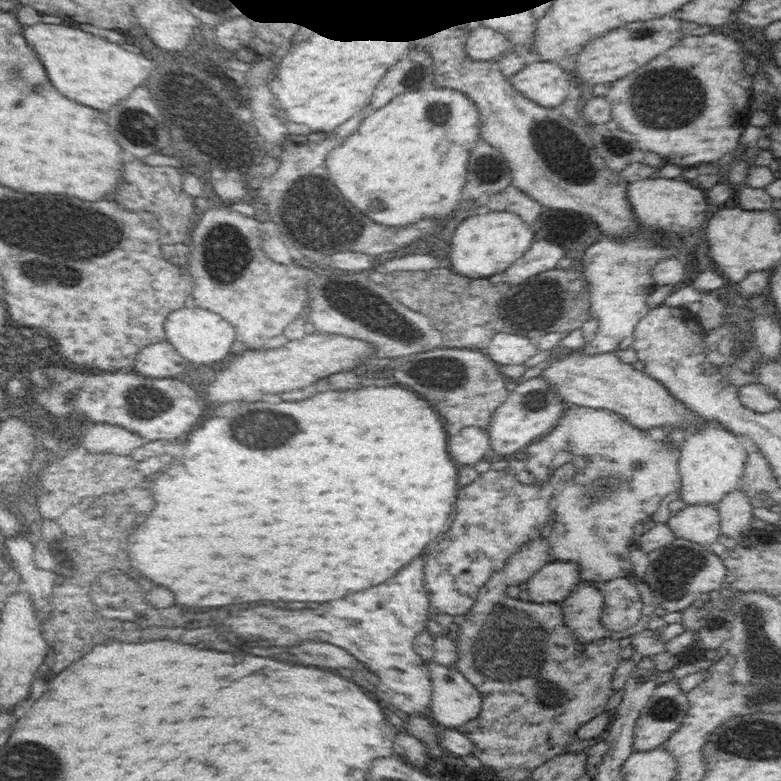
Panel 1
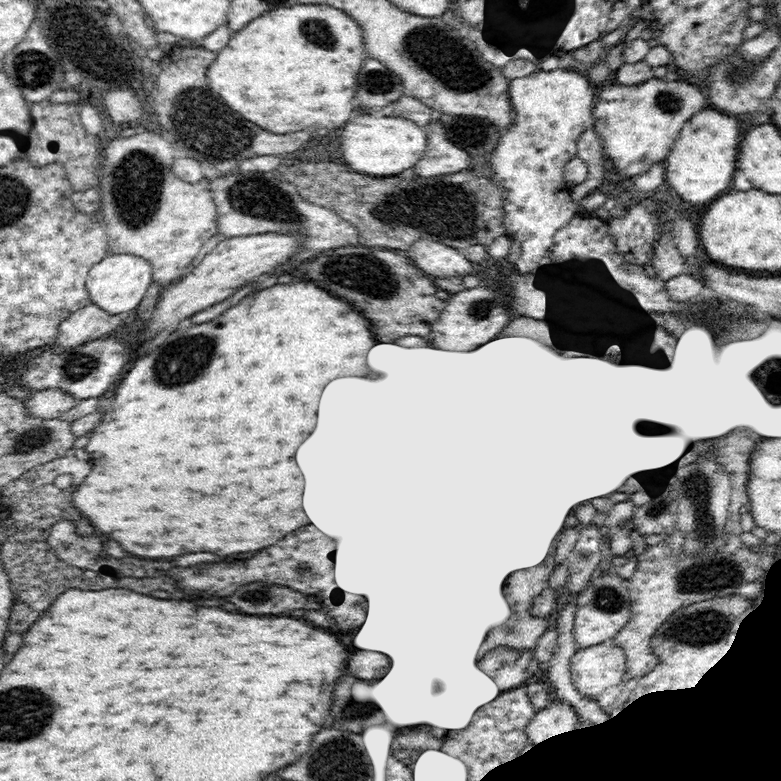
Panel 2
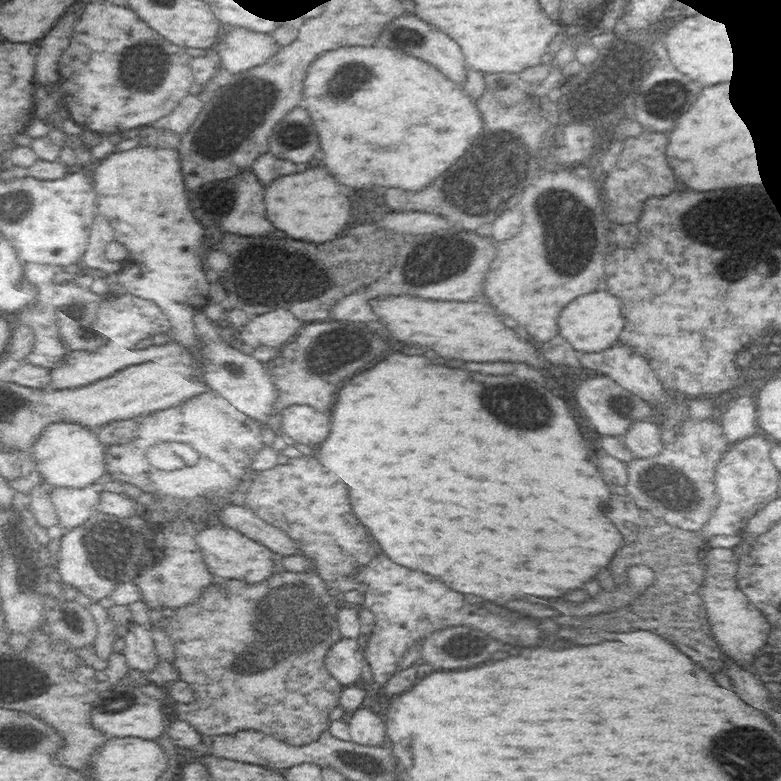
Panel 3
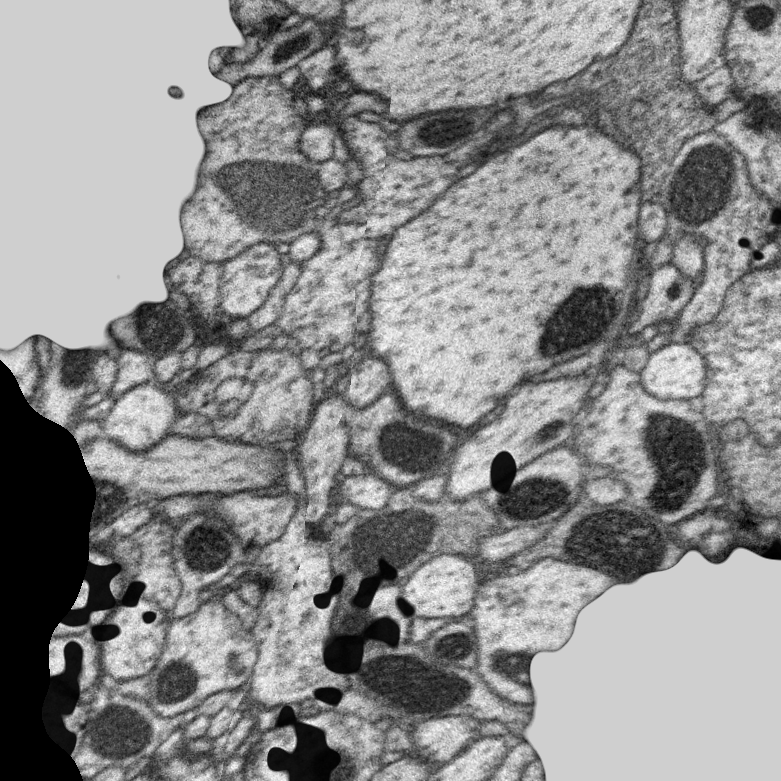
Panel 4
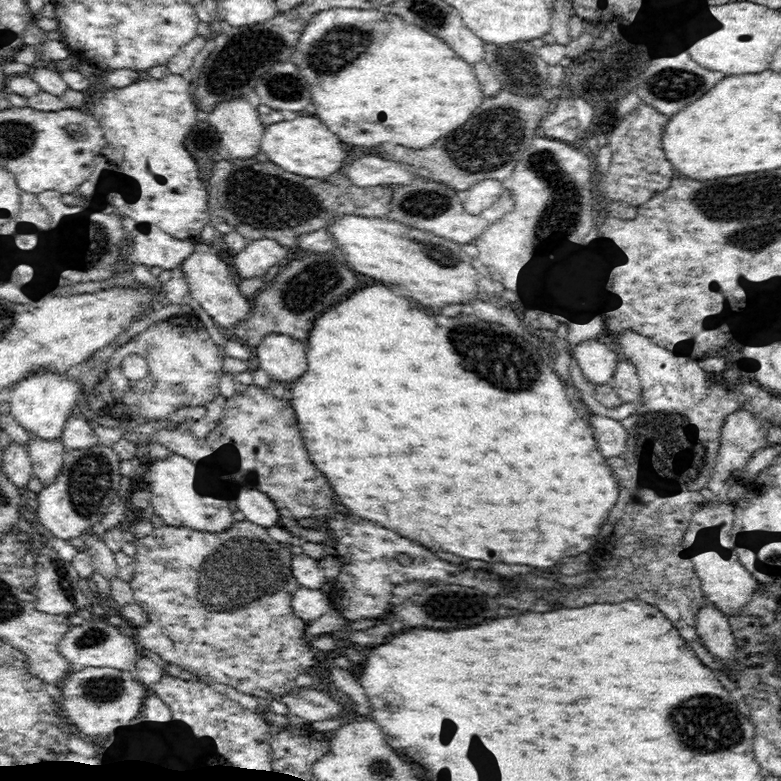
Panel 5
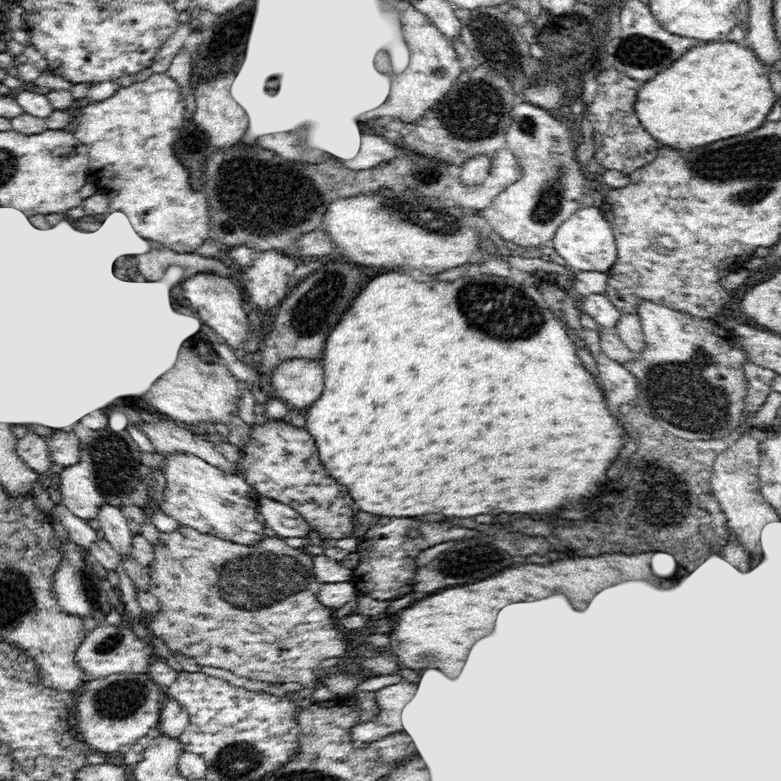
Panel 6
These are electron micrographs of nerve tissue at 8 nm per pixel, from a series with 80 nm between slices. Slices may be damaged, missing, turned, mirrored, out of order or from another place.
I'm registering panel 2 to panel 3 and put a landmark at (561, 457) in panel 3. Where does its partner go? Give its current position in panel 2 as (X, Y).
(139, 415)

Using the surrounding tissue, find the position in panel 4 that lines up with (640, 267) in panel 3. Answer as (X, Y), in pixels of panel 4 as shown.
(737, 402)

